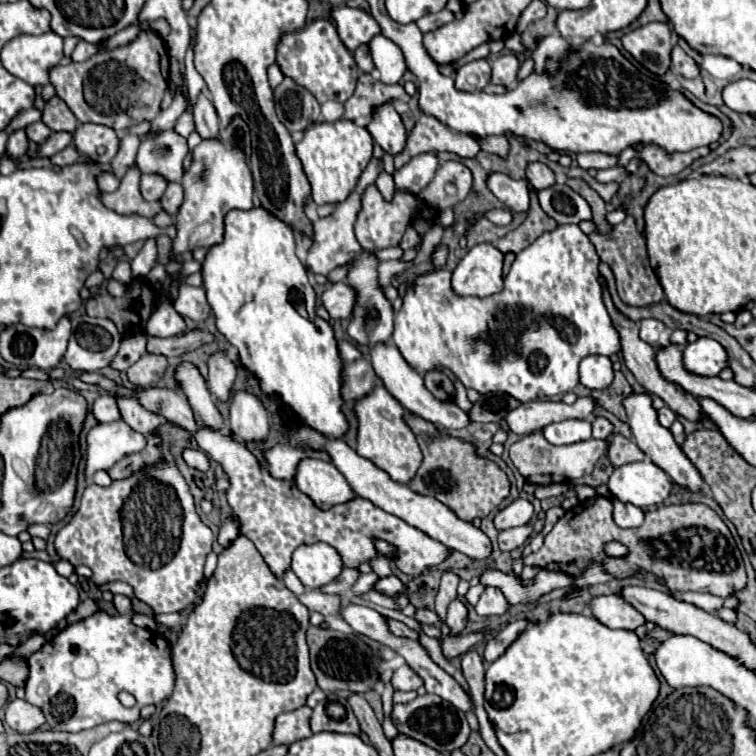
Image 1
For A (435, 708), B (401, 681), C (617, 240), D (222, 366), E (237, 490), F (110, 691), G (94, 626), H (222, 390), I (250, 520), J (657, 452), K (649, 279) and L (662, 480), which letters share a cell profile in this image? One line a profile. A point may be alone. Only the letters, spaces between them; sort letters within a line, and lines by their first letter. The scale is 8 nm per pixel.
A
B
C K
D H
E I
F G
J
L

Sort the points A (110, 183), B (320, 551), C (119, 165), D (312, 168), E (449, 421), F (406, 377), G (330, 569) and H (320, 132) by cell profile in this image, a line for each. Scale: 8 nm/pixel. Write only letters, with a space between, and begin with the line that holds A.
A
B G
C
D H
E F

